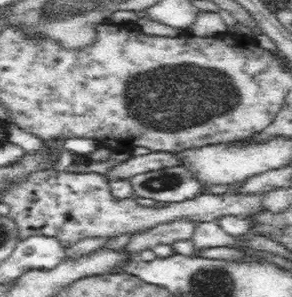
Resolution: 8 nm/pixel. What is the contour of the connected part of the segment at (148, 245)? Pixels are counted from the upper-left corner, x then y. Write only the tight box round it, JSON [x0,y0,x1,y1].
[124,218,199,257]

